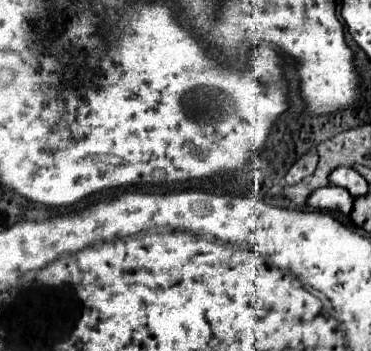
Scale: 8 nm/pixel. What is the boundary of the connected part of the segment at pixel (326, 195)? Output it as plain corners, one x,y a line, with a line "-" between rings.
325,186
313,192
313,196
309,196
307,206
317,208
317,210
333,210
333,212
349,214
353,208
353,196
345,188

